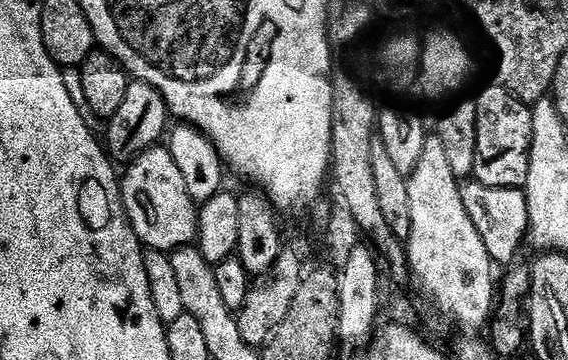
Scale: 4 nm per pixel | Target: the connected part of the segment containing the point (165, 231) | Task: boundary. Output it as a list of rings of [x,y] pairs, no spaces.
[[[158,145],[146,149],[138,159],[124,168],[119,186],[125,215],[138,241],[148,250],[170,253],[196,240],[199,211],[168,146]]]

